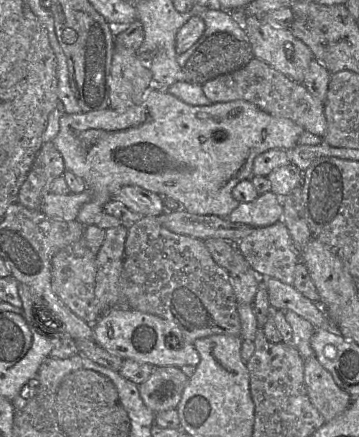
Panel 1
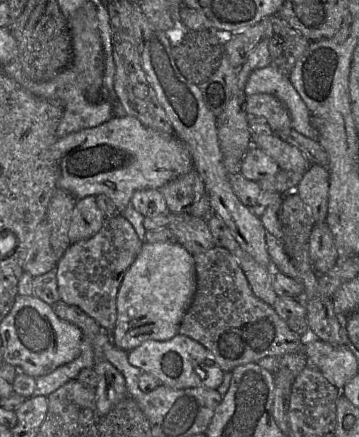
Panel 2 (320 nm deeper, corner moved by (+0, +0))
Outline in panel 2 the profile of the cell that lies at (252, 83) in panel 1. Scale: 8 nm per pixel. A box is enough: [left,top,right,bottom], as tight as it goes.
[244,93,292,133]

